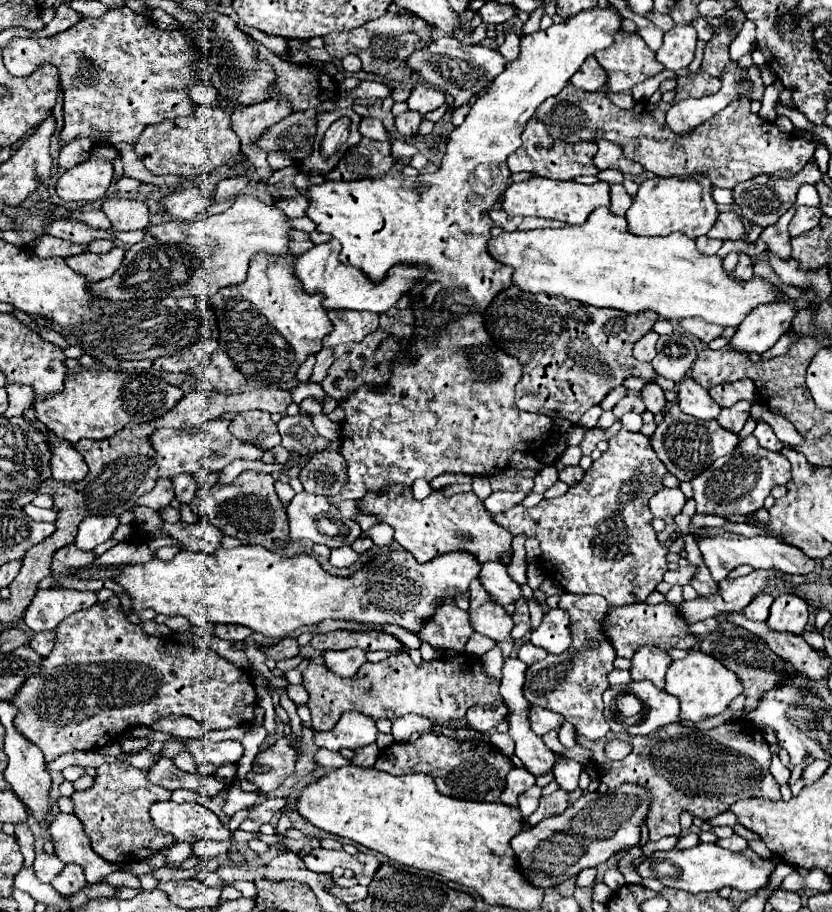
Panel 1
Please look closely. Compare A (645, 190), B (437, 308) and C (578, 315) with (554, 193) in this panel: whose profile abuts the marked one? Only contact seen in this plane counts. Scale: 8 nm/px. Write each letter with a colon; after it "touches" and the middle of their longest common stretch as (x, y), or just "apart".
A: apart
B: touches (505, 191)
C: apart

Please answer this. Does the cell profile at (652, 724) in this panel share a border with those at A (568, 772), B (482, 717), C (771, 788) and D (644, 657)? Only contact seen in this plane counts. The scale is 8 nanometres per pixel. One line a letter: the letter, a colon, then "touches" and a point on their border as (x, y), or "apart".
A: apart
B: apart
C: touches (643, 735)
D: touches (651, 682)

